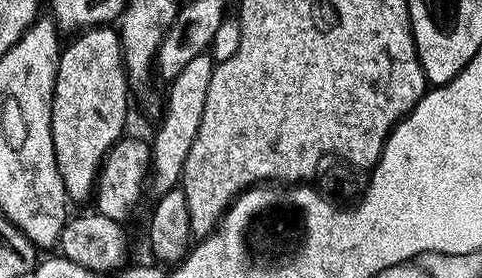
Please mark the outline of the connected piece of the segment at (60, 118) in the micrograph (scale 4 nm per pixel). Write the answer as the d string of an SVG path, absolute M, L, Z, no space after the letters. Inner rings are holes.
M100 26L86 29L74 37L71 45L59 53L59 69L55 75L55 93L51 103L51 133L53 150L57 158L57 170L67 191L68 201L92 199L99 169L107 152L117 141L123 139L127 124L127 70L123 66L123 47L119 44L119 34L114 27Z

